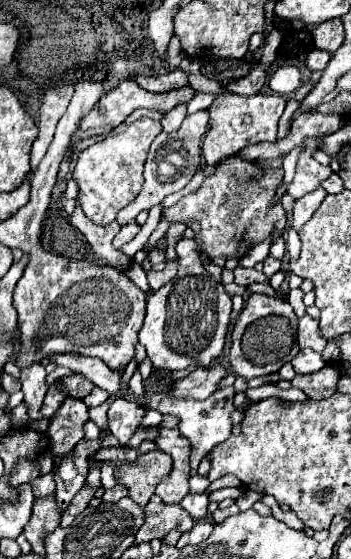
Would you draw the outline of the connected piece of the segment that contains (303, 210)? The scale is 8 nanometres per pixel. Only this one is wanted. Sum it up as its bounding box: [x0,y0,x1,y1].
[292,188,326,232]

